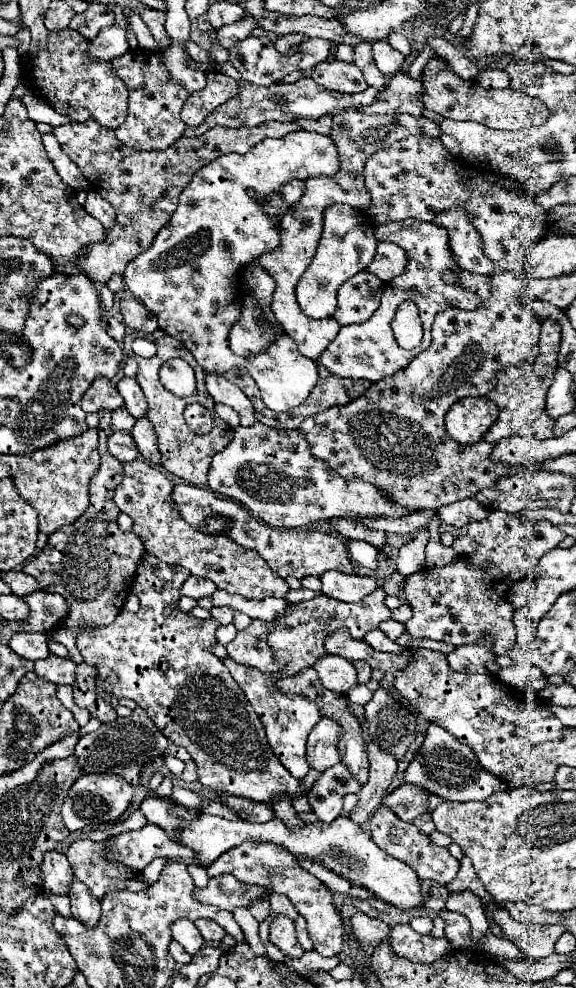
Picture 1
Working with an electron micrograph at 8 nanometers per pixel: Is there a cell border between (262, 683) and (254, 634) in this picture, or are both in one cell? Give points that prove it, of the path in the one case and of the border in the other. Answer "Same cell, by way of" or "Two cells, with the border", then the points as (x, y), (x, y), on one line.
Two cells, with the border (229, 657), (233, 659), (233, 661), (236, 661), (241, 665), (256, 667), (258, 670), (264, 671), (265, 673), (277, 674)

